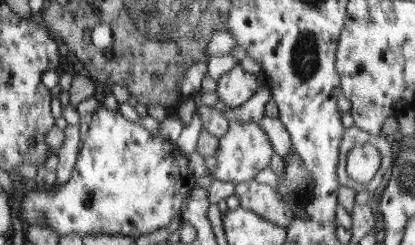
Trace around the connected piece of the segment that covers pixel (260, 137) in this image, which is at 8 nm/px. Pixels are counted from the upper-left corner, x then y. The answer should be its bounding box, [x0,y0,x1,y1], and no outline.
[211,121,273,185]

